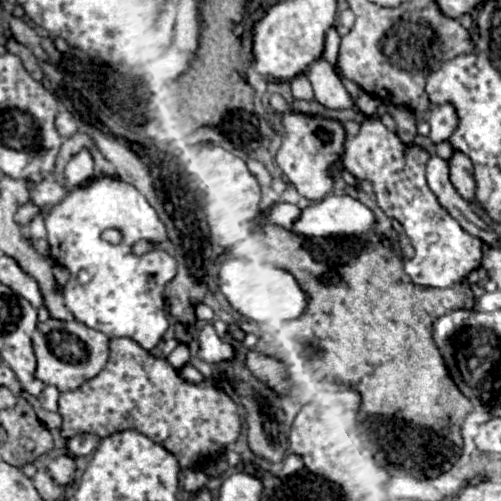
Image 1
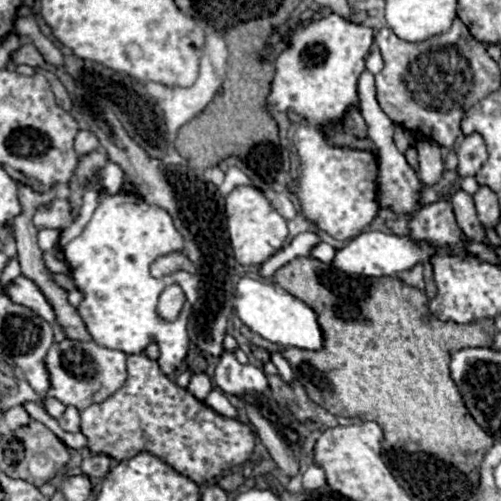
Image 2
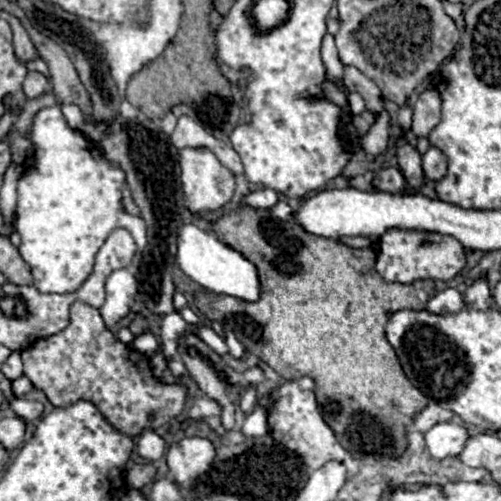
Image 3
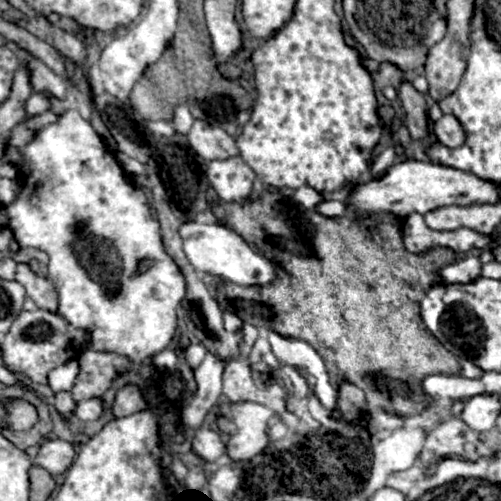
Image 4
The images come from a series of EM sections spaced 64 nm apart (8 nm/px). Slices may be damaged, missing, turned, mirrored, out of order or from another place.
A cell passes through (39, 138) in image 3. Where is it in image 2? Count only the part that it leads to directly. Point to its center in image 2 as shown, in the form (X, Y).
(111, 262)

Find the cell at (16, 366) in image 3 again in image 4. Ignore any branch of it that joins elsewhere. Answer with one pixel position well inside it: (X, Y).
(66, 405)

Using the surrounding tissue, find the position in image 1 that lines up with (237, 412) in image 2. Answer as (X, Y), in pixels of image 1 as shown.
(217, 391)

